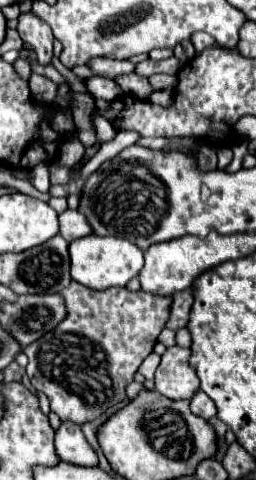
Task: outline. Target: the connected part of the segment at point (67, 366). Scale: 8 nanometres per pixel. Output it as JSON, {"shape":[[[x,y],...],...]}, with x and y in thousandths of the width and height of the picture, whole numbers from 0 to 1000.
{"shape":[[[297,585],[273,590],[250,606],[266,656],[258,665],[156,710],[109,719],[94,727],[109,744],[102,777],[141,815],[172,819],[195,835],[195,852],[234,869],[234,877],[281,877],[297,885],[328,885],[344,877],[383,873],[406,856],[492,835],[492,802],[523,794],[523,777],[547,756],[594,735],[625,690],[648,681],[664,660],[672,619],[633,619],[570,606],[500,606],[492,598],[430,598],[406,606],[359,606]]]}

